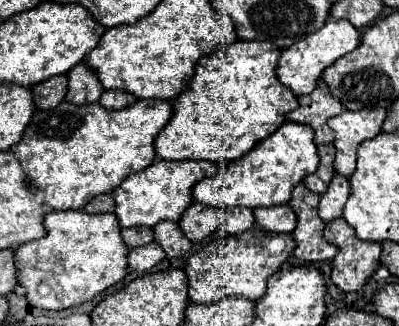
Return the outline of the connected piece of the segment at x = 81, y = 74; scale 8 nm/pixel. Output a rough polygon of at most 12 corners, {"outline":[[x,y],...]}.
{"outline":[[85,63],[67,73],[67,103],[91,105],[103,93]]}

